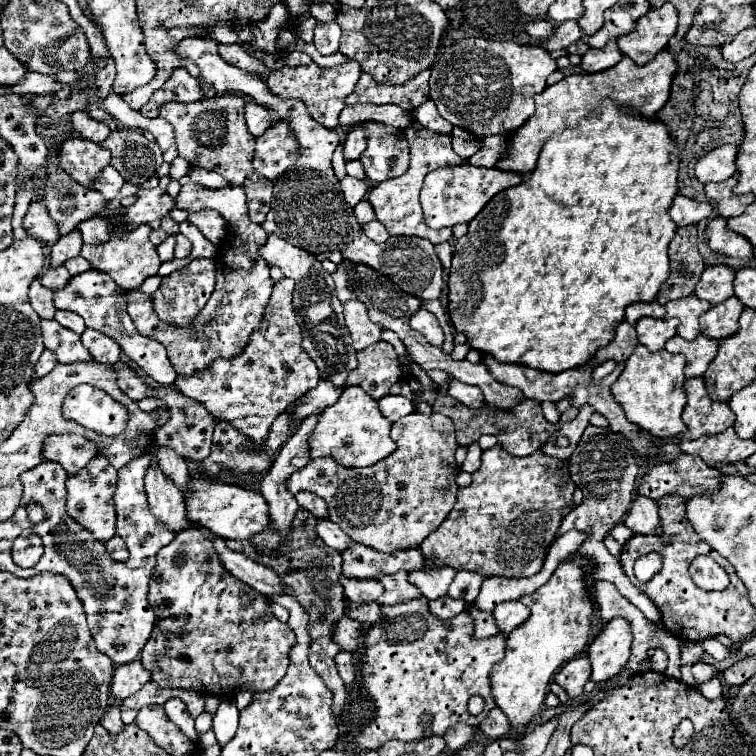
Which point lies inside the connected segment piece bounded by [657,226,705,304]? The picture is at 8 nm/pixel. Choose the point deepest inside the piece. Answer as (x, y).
(687, 265)

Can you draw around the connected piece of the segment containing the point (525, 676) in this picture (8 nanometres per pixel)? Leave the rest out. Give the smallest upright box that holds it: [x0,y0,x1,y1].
[489,560,593,736]

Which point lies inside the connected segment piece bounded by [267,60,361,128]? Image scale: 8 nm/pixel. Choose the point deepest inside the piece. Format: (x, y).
(323, 90)

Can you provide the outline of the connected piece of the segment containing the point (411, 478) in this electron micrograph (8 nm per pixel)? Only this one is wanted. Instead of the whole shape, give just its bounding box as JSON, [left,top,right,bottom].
[287,412,457,552]

